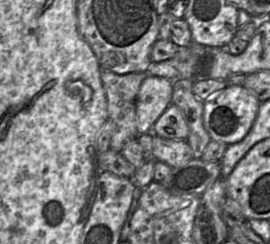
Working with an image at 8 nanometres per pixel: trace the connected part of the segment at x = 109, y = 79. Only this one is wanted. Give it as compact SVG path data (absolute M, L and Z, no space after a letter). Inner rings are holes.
M102 70L101 81L107 98L109 119L115 124L110 149L120 152L125 144L139 135L136 100L148 72L116 74Z

